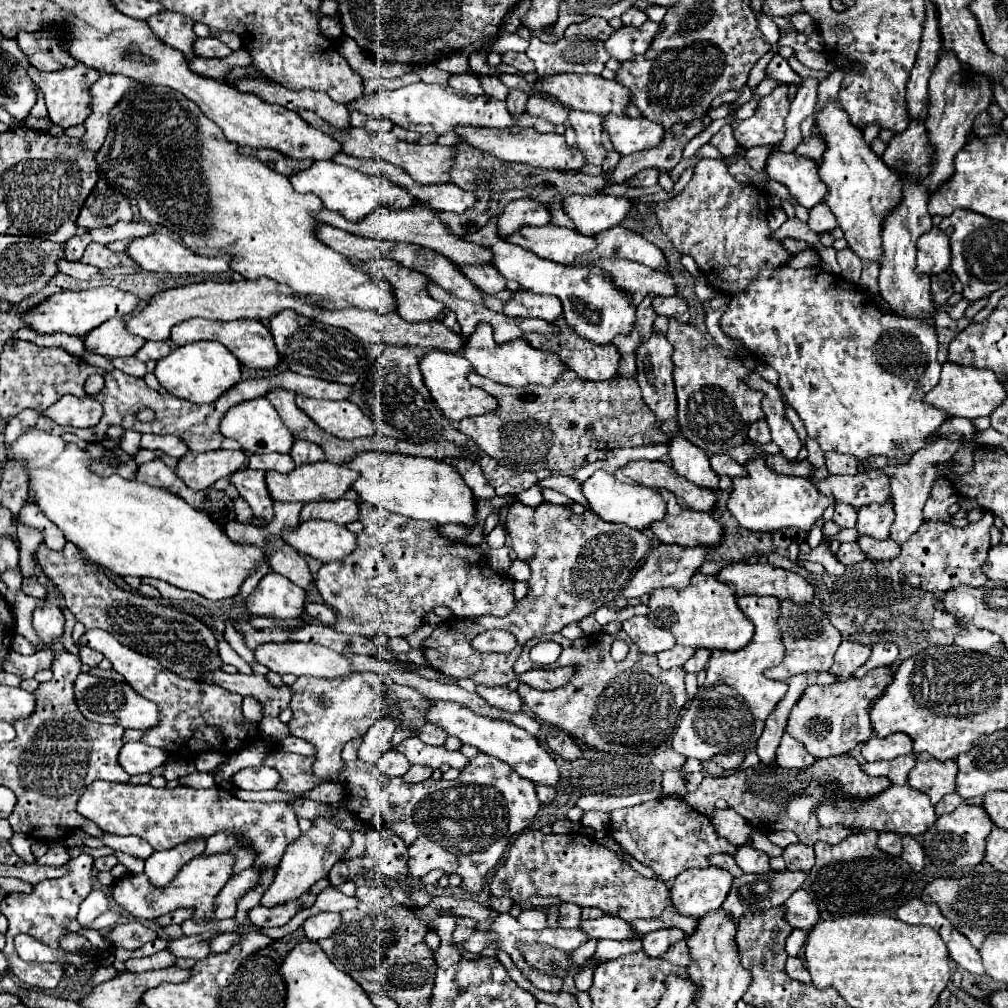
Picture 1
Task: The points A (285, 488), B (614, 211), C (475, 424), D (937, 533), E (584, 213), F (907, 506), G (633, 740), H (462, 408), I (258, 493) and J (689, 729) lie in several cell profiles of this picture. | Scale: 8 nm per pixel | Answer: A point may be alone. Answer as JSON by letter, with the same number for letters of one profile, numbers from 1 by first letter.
{"A":1,"B":2,"C":3,"D":4,"E":2,"F":5,"G":6,"H":7,"I":8,"J":9}

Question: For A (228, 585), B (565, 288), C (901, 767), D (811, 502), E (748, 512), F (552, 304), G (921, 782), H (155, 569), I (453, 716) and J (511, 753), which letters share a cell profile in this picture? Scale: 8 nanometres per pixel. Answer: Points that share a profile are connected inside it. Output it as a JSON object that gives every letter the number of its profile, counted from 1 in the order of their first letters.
{"A":1,"B":2,"C":3,"D":4,"E":4,"F":5,"G":6,"H":1,"I":7,"J":7}

